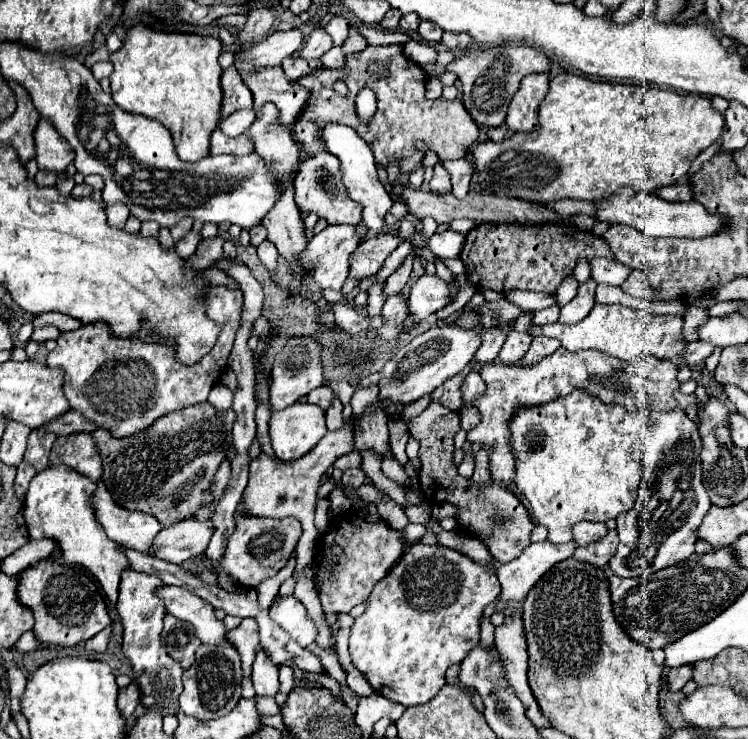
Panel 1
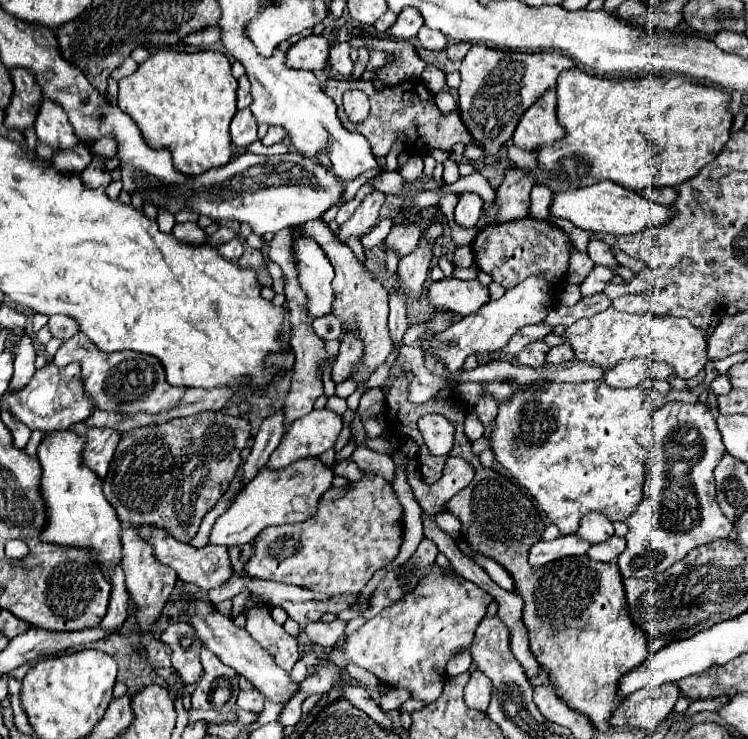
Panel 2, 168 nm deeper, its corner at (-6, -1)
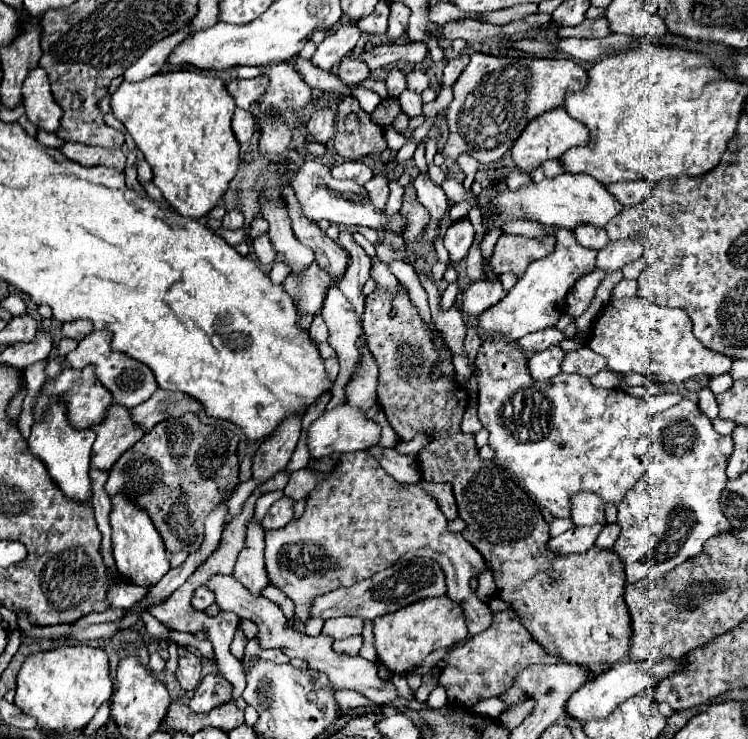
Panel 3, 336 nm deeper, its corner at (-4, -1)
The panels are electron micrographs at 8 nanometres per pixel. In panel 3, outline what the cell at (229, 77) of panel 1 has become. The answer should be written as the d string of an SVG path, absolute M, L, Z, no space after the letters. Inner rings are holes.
M254 77L254 79L234 79L228 83L230 95L236 99L236 105L240 109L248 109L252 103L260 99L268 85L266 77Z

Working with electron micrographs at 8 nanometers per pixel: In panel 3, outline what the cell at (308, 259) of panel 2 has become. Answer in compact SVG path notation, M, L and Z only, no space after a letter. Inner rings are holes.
M330 285L330 287L328 287L326 297L324 297L324 303L322 303L322 309L320 309L320 315L322 315L322 319L326 321L326 325L328 325L328 329L330 329L330 339L328 339L328 343L336 349L338 361L340 361L338 379L332 383L332 389L330 389L330 391L332 391L332 399L330 399L328 405L326 405L326 409L332 409L332 407L340 405L342 401L346 401L346 397L344 397L344 387L346 387L346 383L350 381L350 377L352 377L352 373L354 373L354 365L356 365L356 361L358 361L358 357L360 357L356 339L358 339L358 335L360 335L360 331L362 331L362 323L360 323L360 317L358 317L358 315L354 313L354 309L350 307L348 299L342 295L342 291L340 291L336 285Z

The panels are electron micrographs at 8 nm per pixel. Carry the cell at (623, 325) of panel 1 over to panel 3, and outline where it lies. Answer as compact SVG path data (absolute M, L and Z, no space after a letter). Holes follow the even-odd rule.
M644 297L614 301L604 307L596 319L596 333L588 347L606 357L606 367L616 373L644 373L654 383L684 383L696 375L724 375L730 371L732 359L722 353L712 353L696 341L692 321L682 309L658 307Z

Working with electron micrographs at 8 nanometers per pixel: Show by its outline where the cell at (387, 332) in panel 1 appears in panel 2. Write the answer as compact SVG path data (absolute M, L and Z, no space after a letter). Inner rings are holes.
M422 235L418 247L414 249L414 253L406 255L400 259L398 265L398 277L400 277L400 289L404 293L408 293L410 297L418 297L420 289L426 281L428 269L430 269L430 261L434 255L434 241L426 239L426 235Z

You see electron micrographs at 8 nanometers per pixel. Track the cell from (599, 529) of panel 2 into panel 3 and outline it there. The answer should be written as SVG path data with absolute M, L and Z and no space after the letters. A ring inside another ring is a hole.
M578 493L572 497L572 521L576 527L584 527L584 525L606 525L606 517L604 517L604 501L594 495L594 493Z

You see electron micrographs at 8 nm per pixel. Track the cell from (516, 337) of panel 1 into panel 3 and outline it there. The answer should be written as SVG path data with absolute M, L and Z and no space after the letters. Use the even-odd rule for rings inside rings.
M552 345L544 351L538 351L538 353L530 355L528 369L530 369L532 377L536 377L538 381L548 381L548 379L552 379L560 373L562 357L564 357L564 351L556 345Z

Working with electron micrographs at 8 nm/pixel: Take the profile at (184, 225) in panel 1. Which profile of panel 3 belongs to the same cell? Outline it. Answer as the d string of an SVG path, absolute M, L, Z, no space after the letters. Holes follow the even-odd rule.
M194 69L156 73L140 83L122 81L122 85L112 95L110 105L114 117L126 125L138 149L144 153L146 161L150 163L154 171L154 185L162 191L164 199L182 217L192 217L192 219L204 217L216 205L216 201L226 193L228 183L236 175L240 163L238 159L240 145L230 129L230 119L234 115L236 105L224 81Z

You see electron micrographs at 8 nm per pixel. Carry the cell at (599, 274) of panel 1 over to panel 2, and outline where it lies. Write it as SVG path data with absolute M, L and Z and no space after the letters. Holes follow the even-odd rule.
M592 237L588 241L588 255L598 265L616 265L616 259L614 259L610 247L604 241L600 241L600 239Z

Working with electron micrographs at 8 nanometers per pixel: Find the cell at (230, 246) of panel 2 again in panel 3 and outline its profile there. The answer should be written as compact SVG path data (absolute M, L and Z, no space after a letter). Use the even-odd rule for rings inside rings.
M218 229L218 235L220 235L222 239L226 239L228 245L232 245L240 255L248 255L248 243L246 243L246 233L244 233L244 229L236 229L236 231Z

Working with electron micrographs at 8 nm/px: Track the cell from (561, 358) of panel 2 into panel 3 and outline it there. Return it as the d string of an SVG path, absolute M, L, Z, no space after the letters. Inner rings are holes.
M582 347L576 351L568 351L564 355L560 369L562 369L562 373L578 373L578 375L592 377L594 373L606 369L606 361L604 361L604 357L598 357L588 347Z

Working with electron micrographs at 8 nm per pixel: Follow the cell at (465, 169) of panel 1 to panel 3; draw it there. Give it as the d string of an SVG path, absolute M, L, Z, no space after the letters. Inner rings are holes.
M462 217L458 221L454 221L448 229L446 229L446 235L444 235L444 247L448 249L450 253L450 261L456 263L456 261L462 261L472 245L472 239L474 239L474 227L470 223L468 217Z

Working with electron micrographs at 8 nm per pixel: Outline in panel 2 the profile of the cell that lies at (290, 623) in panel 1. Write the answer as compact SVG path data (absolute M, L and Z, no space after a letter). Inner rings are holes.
M334 619L332 623L316 621L306 627L306 635L312 639L312 643L318 643L318 645L330 649L344 635L344 629L346 629L346 621L342 621L342 619Z

